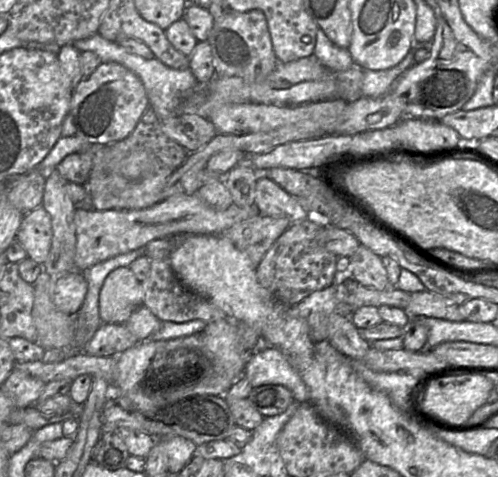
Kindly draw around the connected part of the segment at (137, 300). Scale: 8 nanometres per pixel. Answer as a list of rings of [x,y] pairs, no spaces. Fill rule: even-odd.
[[[118,267],[108,274],[99,294],[99,315],[104,323],[125,323],[144,304],[142,283],[130,267]]]

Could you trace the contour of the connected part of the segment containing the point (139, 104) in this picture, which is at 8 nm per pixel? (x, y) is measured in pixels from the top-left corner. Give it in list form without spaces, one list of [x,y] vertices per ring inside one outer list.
[[[102,62],[73,90],[70,114],[76,126],[76,136],[90,144],[110,144],[128,137],[148,107],[145,88],[134,72],[115,62]]]

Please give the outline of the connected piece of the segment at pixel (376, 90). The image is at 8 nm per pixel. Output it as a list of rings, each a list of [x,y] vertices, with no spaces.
[[[413,41],[412,47],[405,58],[396,66],[385,70],[363,70],[363,97],[378,98],[392,91],[396,80],[415,64],[414,54],[416,49],[428,45],[416,44]]]

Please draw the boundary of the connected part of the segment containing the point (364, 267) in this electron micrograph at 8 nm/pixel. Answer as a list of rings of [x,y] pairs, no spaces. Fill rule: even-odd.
[[[360,245],[351,257],[350,276],[361,285],[375,290],[391,287],[381,256]]]

